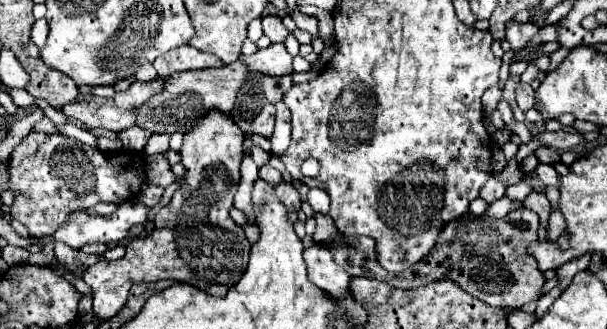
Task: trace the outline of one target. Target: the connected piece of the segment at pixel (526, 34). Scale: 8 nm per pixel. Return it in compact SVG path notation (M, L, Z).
M510 20L506 24L506 40L510 42L512 50L522 50L530 40L532 36L538 32L540 28L532 22L526 22L526 24L520 24L520 22L514 22Z

